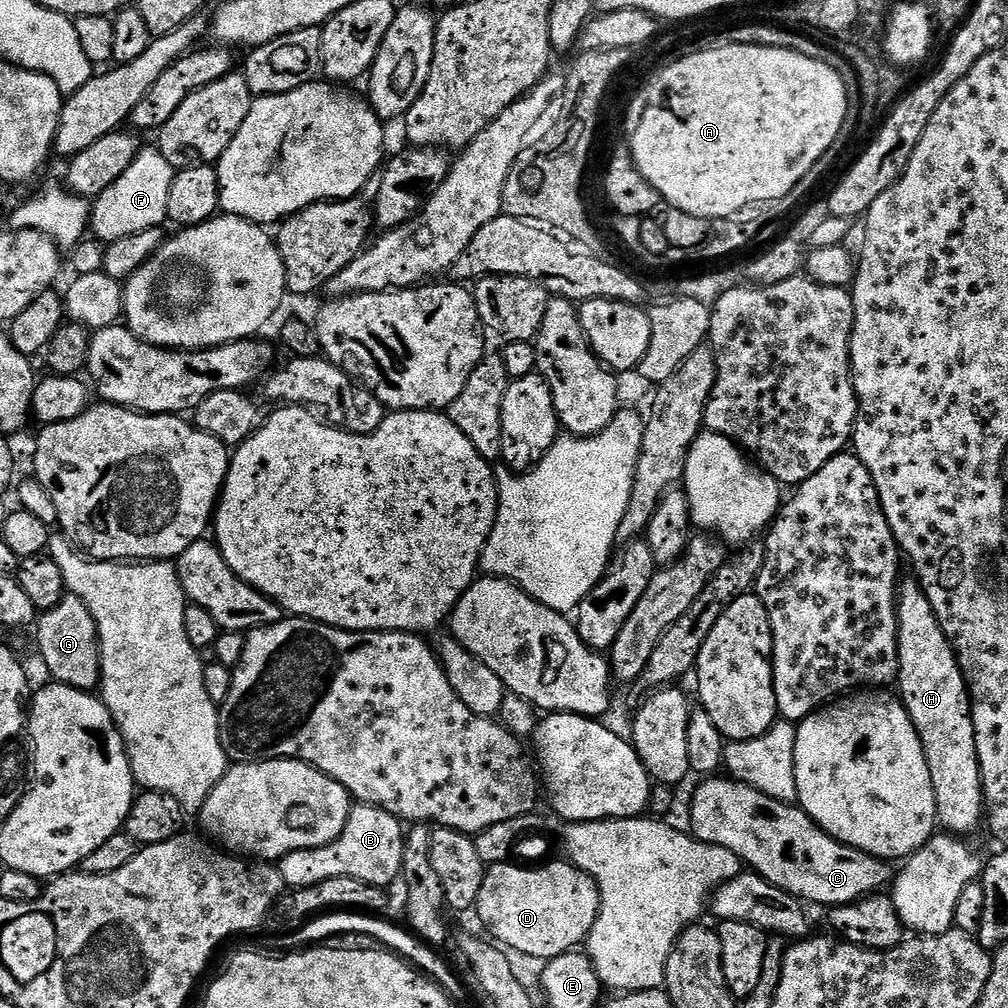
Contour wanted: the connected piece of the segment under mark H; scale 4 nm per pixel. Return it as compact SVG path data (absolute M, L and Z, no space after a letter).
M912 578L901 579L898 584L896 646L898 664L894 688L924 744L939 827L947 833L967 837L967 832L974 831L979 824L981 827L986 816L984 783L980 777L976 731L972 721L972 698L968 694L968 680L960 666L960 659L956 657L956 649L946 638L934 614L934 606L930 606L930 598L926 598L920 585Z

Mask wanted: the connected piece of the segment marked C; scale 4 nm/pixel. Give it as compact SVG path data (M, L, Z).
M713 775L701 779L696 793L692 796L692 828L691 835L696 839L722 846L730 850L740 859L741 865L747 866L756 875L788 892L801 902L812 904L852 904L853 901L871 896L884 883L890 880L889 865L878 856L860 852L857 848L838 842L830 834L826 834L805 814L803 808L795 803L784 803L767 796L754 786L743 784L741 780L729 778L727 775Z

